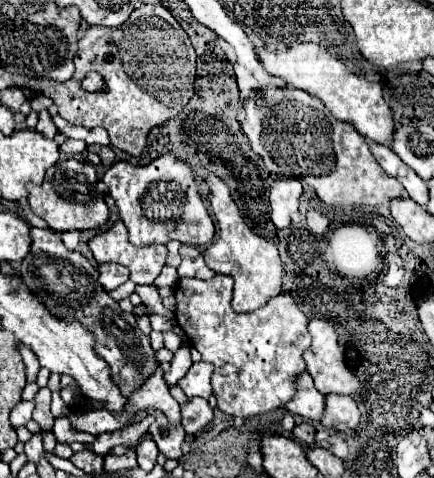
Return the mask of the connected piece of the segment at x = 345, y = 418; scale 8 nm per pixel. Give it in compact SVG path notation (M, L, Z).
M329 394L327 406L325 406L325 416L323 416L321 424L325 428L333 428L333 430L357 428L357 424L359 424L357 402L351 396Z

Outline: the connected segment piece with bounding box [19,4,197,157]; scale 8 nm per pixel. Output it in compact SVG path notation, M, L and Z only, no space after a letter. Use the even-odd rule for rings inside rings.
M143 4L117 28L87 28L85 36L79 40L75 74L71 80L53 82L19 76L19 86L51 98L59 108L59 116L73 126L103 126L109 132L111 146L129 152L132 157L140 157L149 130L169 120L177 102L193 94L195 58L197 54L187 32L171 12L161 4ZM87 72L99 72L103 76L105 88L101 92L87 92L81 88Z

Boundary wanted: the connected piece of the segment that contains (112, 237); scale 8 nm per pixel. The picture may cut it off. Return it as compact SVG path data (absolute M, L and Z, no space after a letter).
M121 220L115 222L109 230L93 236L87 244L99 264L117 262L127 266L135 284L153 284L165 266L167 248L163 244L133 246Z

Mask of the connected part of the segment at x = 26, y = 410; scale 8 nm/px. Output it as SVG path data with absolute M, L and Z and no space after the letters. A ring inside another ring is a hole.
M19 402L13 410L11 410L11 426L19 428L25 426L31 420L31 412L33 412L33 402Z

